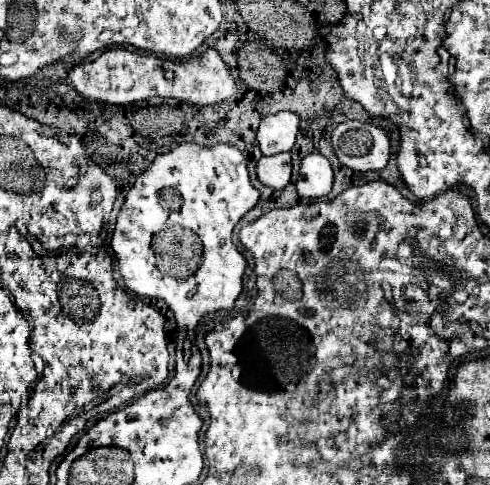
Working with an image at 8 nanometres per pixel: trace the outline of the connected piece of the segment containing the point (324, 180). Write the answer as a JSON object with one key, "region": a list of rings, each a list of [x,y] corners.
{"region":[[[307,154],[299,166],[297,178],[297,192],[301,198],[321,198],[331,192],[333,186],[333,170],[325,156],[321,154]]]}

